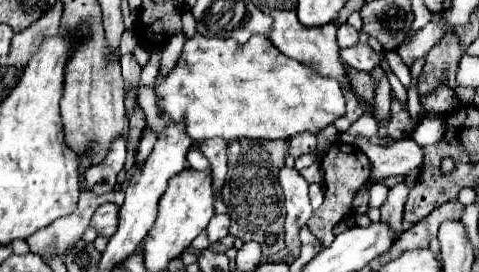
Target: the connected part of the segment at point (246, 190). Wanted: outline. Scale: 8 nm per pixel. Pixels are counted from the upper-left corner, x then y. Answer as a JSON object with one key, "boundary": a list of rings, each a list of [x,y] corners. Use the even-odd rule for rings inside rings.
{"boundary":[[[232,140],[228,144],[228,174],[222,188],[222,200],[230,210],[230,234],[242,242],[254,240],[264,246],[264,256],[278,254],[284,248],[284,218],[286,208],[282,206],[282,188],[278,186],[278,170],[284,166],[284,154],[290,140],[270,142],[270,140]],[[266,234],[278,234],[274,246],[266,246]]]}

